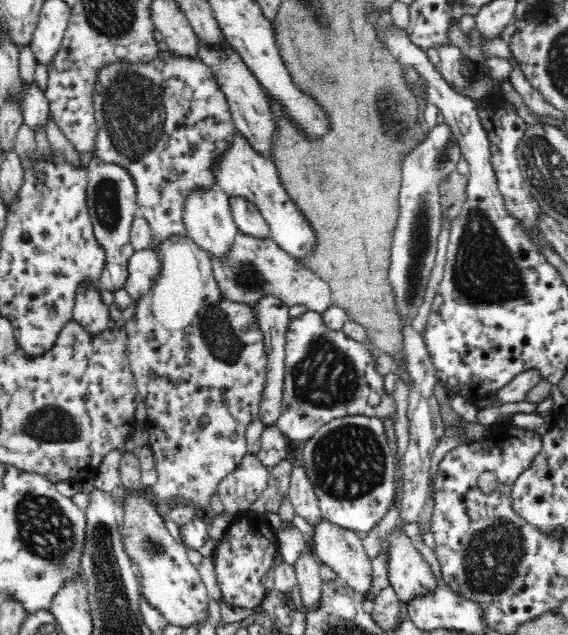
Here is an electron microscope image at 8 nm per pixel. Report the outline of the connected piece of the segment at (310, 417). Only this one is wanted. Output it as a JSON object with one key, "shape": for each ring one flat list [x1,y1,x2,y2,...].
{"shape":[[308,309,305,313,299,314,299,317,289,318,284,350,286,356,282,413,277,419,276,426,292,442,311,439,321,426,345,416,364,415,381,421,387,421,387,419,397,421,398,403,395,402,393,394,386,390,383,375,377,371,377,358,371,355,368,343,359,343,341,330,331,329,323,320,322,313]]}

